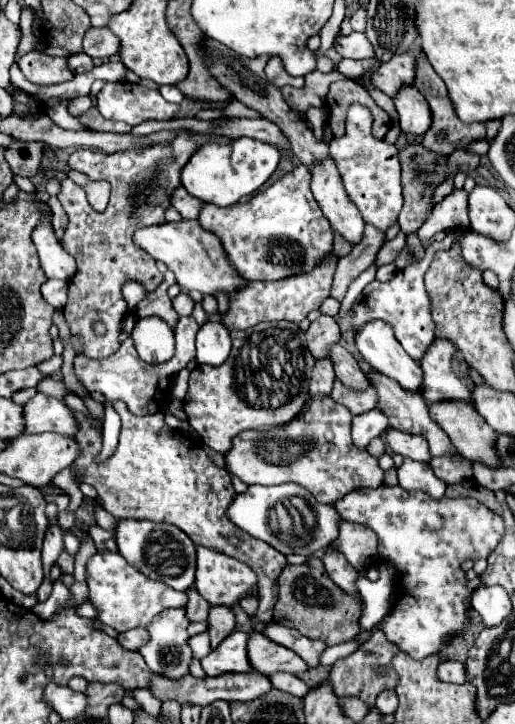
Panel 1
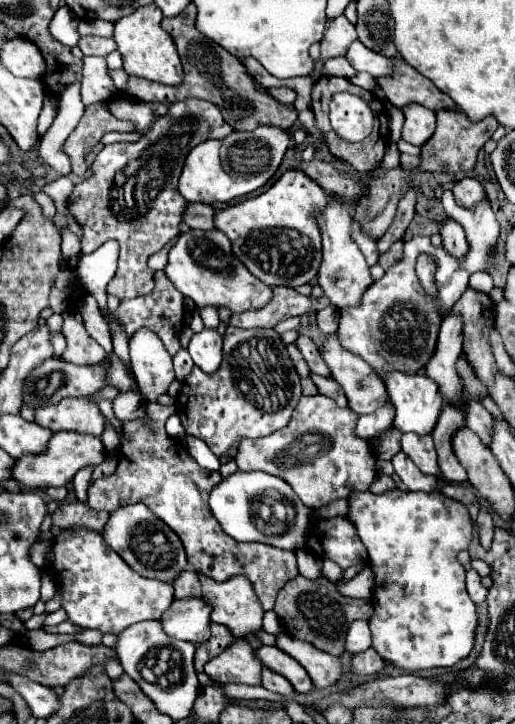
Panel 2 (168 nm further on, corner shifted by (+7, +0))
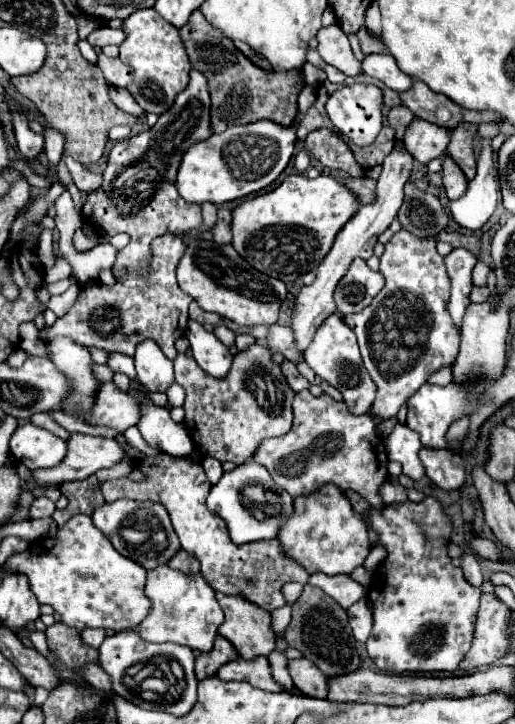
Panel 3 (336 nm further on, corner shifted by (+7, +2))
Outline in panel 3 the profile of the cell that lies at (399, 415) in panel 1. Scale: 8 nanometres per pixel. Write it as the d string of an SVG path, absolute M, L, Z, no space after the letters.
M339 311L331 313L327 317L327 321L321 323L321 327L317 329L311 345L305 351L305 363L323 381L327 381L329 385L333 385L335 389L341 391L341 395L353 415L361 415L371 409L373 397L375 397L375 385L373 385L369 373L365 373L365 369L363 369L363 361L359 355L359 345L357 345L355 333L345 325L343 315Z

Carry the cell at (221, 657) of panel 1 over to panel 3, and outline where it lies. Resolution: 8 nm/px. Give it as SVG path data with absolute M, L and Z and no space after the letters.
M257 657L253 661L245 661L245 659L235 659L229 665L223 665L217 673L219 679L223 681L247 681L257 689L263 691L271 691L271 693L279 693L285 691L279 683L275 683L273 675L271 675L271 667L269 661L265 657Z

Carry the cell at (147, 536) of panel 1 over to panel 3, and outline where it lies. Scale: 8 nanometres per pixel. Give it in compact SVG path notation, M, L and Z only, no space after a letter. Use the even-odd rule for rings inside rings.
M119 499L119 501L105 503L105 505L97 507L97 511L93 511L91 519L93 519L95 527L111 541L111 545L121 555L137 561L145 569L153 569L157 565L167 563L179 549L179 539L171 527L167 509L159 503ZM159 535L163 535L165 539L161 539Z

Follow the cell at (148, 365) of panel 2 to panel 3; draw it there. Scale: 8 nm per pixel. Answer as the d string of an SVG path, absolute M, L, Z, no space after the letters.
M143 341L137 345L135 353L135 367L137 367L137 379L141 385L145 385L149 391L165 393L167 387L175 381L173 379L173 361L167 359L153 341Z

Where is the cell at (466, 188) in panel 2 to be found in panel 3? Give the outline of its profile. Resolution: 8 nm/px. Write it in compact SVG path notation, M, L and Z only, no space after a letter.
M447 155L443 157L441 175L443 175L443 187L447 191L447 197L449 199L459 199L465 193L465 189L467 189L467 179L461 173L459 165L451 157L447 157Z

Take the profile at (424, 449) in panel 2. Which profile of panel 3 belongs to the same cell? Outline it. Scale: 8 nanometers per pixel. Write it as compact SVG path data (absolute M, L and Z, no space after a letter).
M423 447L419 455L425 465L425 473L437 487L441 487L445 491L463 489L467 475L465 475L463 457L459 453Z

